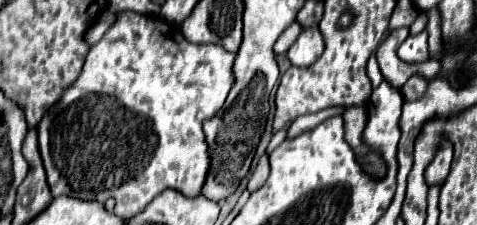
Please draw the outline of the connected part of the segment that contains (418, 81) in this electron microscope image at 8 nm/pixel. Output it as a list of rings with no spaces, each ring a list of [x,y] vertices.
[[[412,76],[404,86],[402,86],[402,96],[406,100],[418,100],[426,94],[426,88],[428,88],[428,82],[422,78],[422,76]]]

